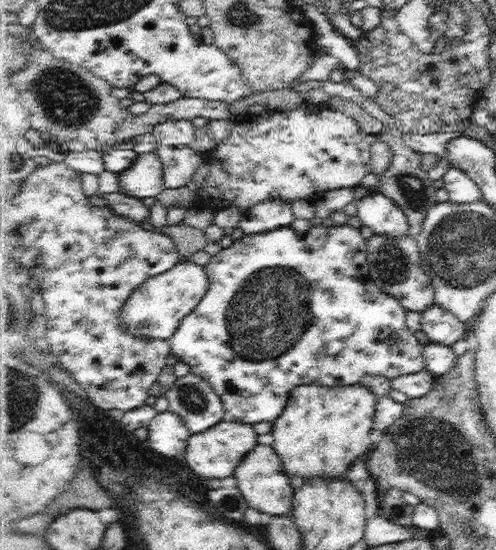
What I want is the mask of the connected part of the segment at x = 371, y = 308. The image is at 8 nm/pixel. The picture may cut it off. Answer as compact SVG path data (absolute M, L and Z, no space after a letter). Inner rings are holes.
M315 221L311 229L301 235L292 226L285 226L275 231L245 234L244 238L235 241L228 248L222 250L212 257L211 263L206 265L209 277L212 279L212 288L208 296L201 301L200 308L189 316L180 327L175 336L172 337L172 349L174 355L191 367L191 371L204 377L224 398L224 404L229 417L242 423L263 423L277 422L288 408L289 400L295 389L302 385L319 384L335 386L354 386L364 384L367 376L384 375L389 379L408 376L412 373L421 373L428 368L428 361L425 358L425 346L415 335L415 331L408 324L409 311L402 305L395 296L387 293L373 280L371 274L372 264L370 261L369 240L363 237L361 228L351 225L339 225L325 227ZM397 336L397 343L391 343L391 337Z

